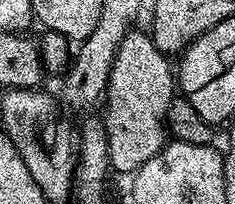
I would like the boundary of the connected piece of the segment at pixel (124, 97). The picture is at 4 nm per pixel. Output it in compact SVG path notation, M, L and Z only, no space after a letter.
M130 31L125 34L125 38L119 43L119 51L115 51L115 59L111 67L109 75L109 85L106 86L103 94L103 106L105 105L105 113L103 112L103 120L105 122L105 134L107 135L107 151L109 152L109 167L114 174L126 173L132 175L137 170L143 167L143 163L147 163L147 159L151 159L160 151L164 145L167 144L167 126L165 120L167 119L167 107L171 107L173 98L175 96L175 69L171 64L169 66L170 58L159 51L159 47L155 47L152 36L148 32L137 33L138 31Z

